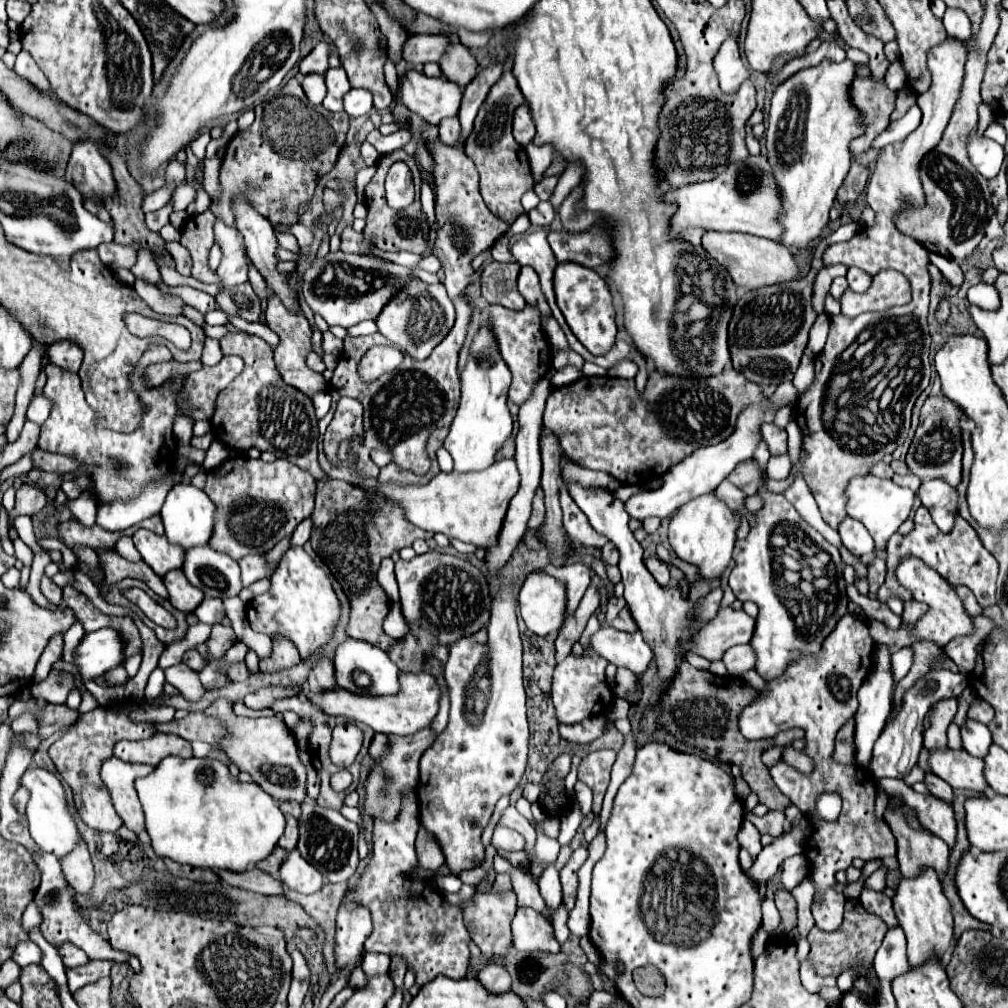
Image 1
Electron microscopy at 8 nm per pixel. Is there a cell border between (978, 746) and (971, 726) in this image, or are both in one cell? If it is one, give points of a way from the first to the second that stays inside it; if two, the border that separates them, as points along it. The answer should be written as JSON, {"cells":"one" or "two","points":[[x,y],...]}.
{"cells":"one","points":[[979,734]]}

